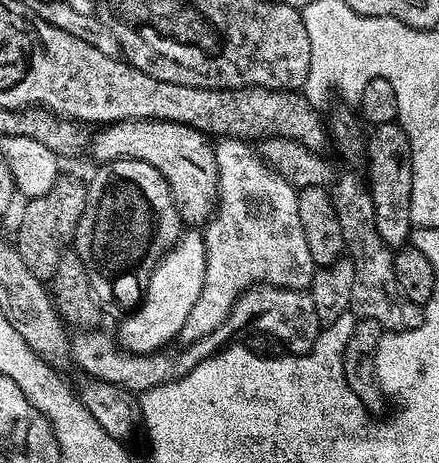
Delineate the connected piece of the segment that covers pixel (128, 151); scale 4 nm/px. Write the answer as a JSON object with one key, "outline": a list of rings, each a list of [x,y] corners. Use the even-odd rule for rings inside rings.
{"outline":[[[115,120],[103,127],[89,143],[95,161],[143,160],[168,182],[178,217],[186,226],[202,226],[216,211],[220,177],[214,144],[207,133],[167,120]]]}

